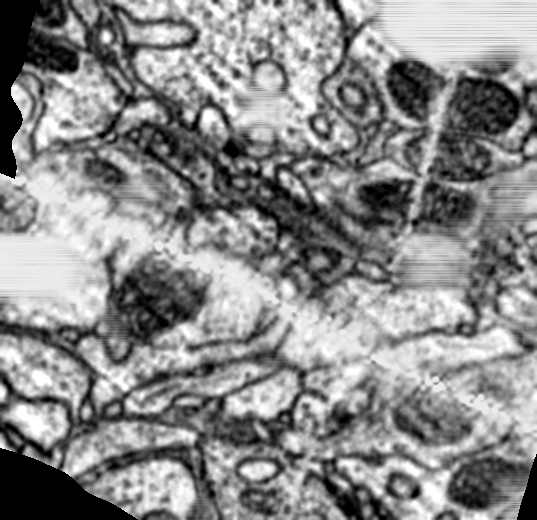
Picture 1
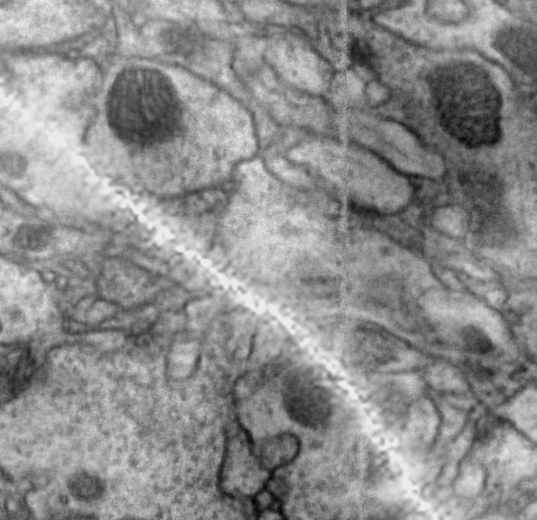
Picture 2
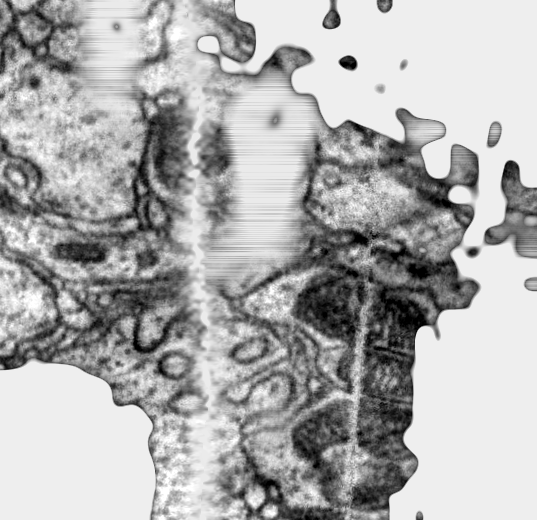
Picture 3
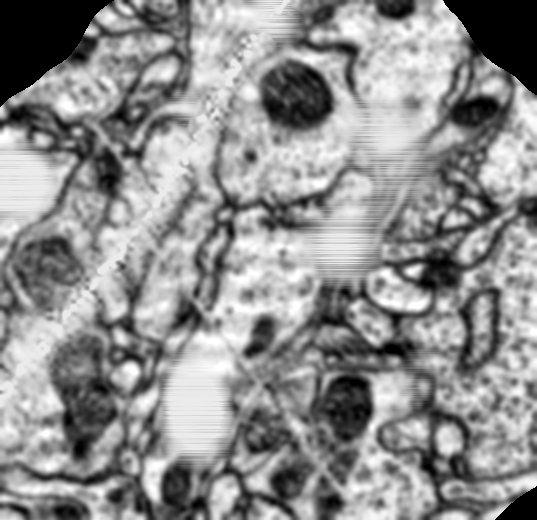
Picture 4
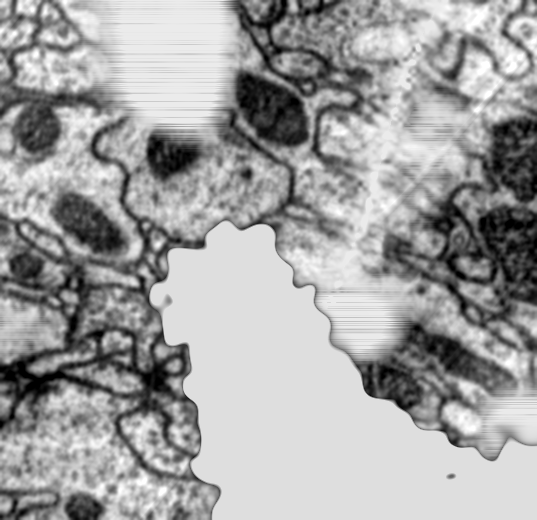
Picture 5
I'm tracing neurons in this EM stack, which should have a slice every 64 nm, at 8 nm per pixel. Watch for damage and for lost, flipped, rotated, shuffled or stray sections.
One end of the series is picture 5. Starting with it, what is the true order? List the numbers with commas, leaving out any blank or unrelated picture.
5, 4, 2, 1, 3

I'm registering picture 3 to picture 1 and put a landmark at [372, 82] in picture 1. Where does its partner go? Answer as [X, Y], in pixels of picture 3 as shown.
[278, 414]

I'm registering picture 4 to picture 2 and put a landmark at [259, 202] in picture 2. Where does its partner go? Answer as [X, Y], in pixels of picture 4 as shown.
[261, 248]

